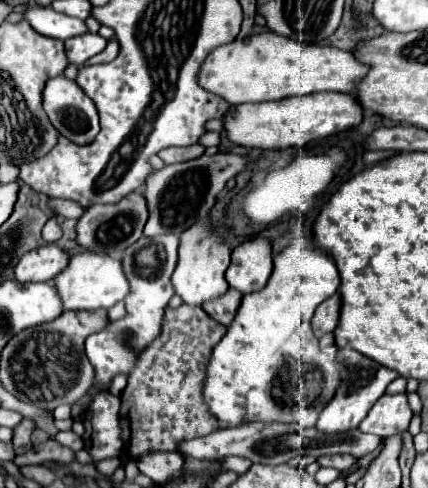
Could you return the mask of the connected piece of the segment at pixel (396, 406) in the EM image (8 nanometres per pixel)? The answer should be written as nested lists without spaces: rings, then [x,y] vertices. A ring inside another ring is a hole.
[[[406,393],[402,395],[382,395],[374,407],[368,411],[366,419],[360,423],[362,433],[372,433],[378,437],[388,437],[398,431],[406,431],[412,419],[412,409],[408,405]]]

